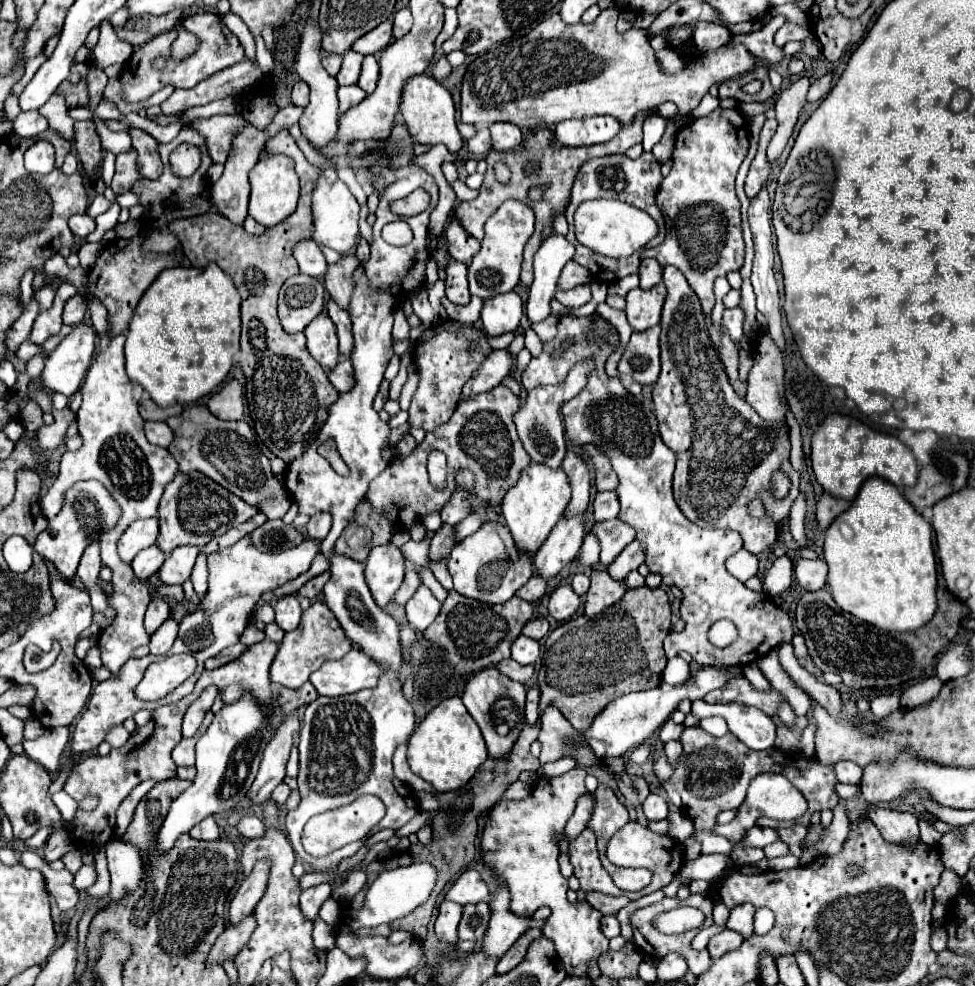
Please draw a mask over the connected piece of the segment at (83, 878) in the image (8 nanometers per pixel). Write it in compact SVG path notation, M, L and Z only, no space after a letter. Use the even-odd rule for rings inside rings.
M95 863L91 865L83 865L77 873L75 873L75 887L79 891L85 891L87 887L91 887L97 881L97 871L95 871Z

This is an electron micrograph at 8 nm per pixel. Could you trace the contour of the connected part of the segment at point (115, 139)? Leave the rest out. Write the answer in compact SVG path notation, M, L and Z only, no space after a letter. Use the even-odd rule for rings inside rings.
M94 117L97 129L99 129L99 137L101 137L101 143L103 143L103 149L105 151L111 151L115 155L120 153L129 152L131 149L131 137L127 131L113 132L109 131L98 117Z

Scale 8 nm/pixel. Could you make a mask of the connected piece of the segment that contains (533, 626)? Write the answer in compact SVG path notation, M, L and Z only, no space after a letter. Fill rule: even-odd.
M537 617L537 619L531 619L525 627L523 627L523 635L527 637L533 637L533 639L541 639L549 633L549 621L545 617Z

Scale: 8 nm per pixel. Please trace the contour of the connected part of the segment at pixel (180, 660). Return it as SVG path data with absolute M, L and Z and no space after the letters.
M173 655L171 659L151 664L144 674L143 681L137 685L137 697L145 701L157 701L169 695L177 685L195 673L195 659L191 655Z

